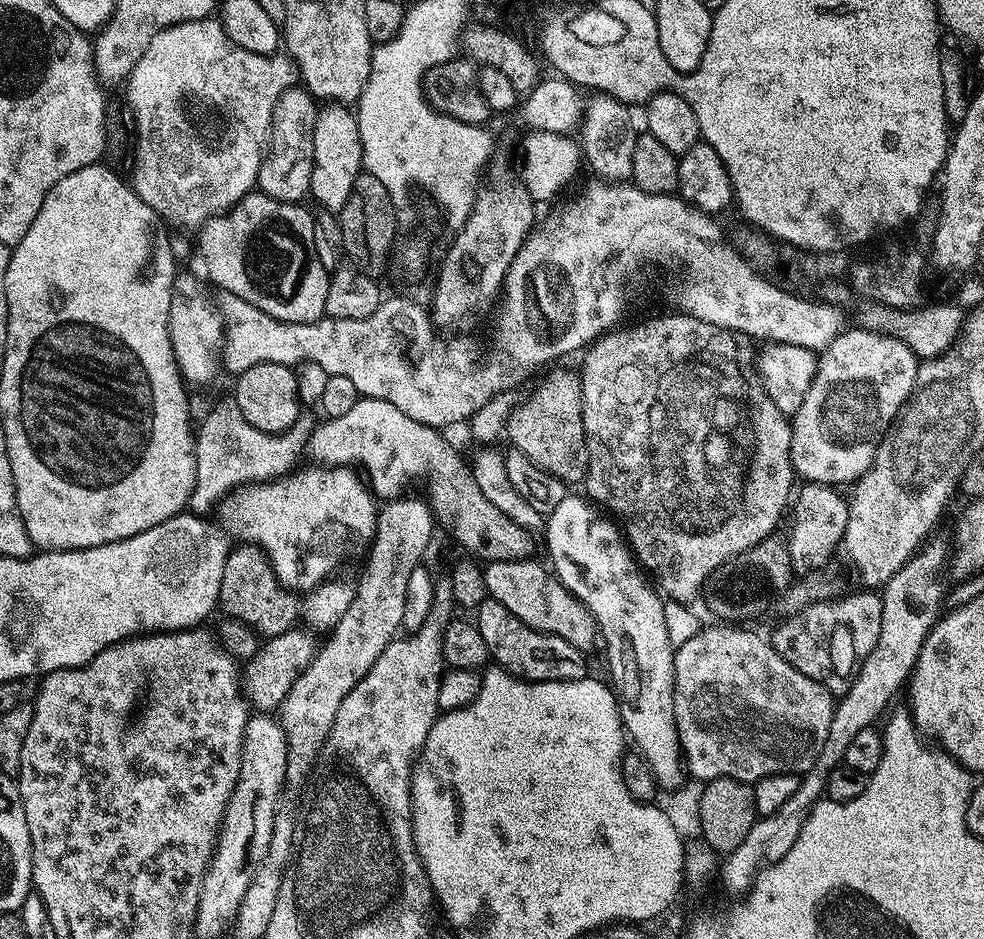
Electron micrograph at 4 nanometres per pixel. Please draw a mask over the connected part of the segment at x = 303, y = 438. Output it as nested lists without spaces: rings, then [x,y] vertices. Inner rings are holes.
[[[235,395],[220,397],[196,430],[193,445],[196,460],[195,490],[189,500],[189,509],[195,515],[202,514],[211,507],[213,509],[233,488],[287,475],[295,469],[295,463],[303,452],[305,455],[317,425],[312,415],[302,412],[282,432],[258,430],[243,417]]]

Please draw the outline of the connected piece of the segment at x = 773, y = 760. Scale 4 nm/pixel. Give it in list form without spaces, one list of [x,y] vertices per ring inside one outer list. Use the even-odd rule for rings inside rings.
[[[716,626],[720,628],[701,627],[700,632],[694,634],[684,645],[675,649],[674,658],[674,714],[676,715],[676,729],[680,735],[680,747],[684,753],[684,763],[687,771],[699,782],[717,780],[725,776],[734,778],[743,784],[754,785],[762,778],[770,774],[782,774],[783,772],[795,772],[803,774],[814,766],[815,759],[821,753],[826,743],[827,732],[831,729],[832,713],[834,709],[834,696],[827,688],[824,688],[814,678],[806,678],[790,662],[786,662],[784,656],[780,656],[772,649],[771,643],[764,640],[756,632],[747,632],[744,626]]]

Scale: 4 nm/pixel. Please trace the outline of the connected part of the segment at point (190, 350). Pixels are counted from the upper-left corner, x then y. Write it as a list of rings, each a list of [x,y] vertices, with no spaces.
[[[181,271],[174,278],[170,310],[168,311],[170,342],[174,350],[176,365],[185,381],[208,380],[218,368],[218,345],[222,340],[222,318],[215,307],[208,304],[200,280],[190,273]]]

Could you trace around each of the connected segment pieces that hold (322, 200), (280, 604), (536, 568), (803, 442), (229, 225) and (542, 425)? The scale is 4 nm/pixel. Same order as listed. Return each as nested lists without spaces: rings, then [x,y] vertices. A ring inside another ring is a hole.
[[[328,102],[316,113],[314,126],[314,170],[312,171],[311,199],[320,203],[325,212],[339,213],[350,198],[350,190],[364,166],[362,138],[358,134],[355,111],[340,102]]]
[[[240,542],[235,547],[236,549],[233,552],[229,551],[224,558],[218,601],[222,612],[224,608],[223,615],[241,620],[253,632],[264,638],[293,631],[300,615],[300,600],[297,593],[280,587],[280,581],[272,573],[268,555],[257,544]]]
[[[536,558],[491,561],[483,569],[487,595],[502,602],[502,606],[506,606],[514,618],[526,622],[526,626],[562,638],[582,653],[591,653],[591,648],[598,644],[595,618],[573,592],[566,590],[562,581],[555,579],[545,565],[544,568]]]
[[[852,326],[849,332],[848,329],[841,331],[819,353],[810,390],[806,390],[802,406],[798,406],[798,410],[791,413],[790,458],[793,473],[801,481],[810,484],[841,486],[840,484],[851,485],[859,480],[865,470],[872,466],[880,443],[892,431],[904,403],[912,396],[917,367],[918,357],[893,336],[879,336],[856,326]]]
[[[253,190],[241,198],[233,208],[211,216],[199,229],[198,256],[208,271],[208,276],[217,284],[220,292],[229,292],[250,306],[258,306],[270,318],[282,322],[315,324],[325,319],[326,290],[330,269],[318,262],[318,250],[314,250],[314,216],[300,208],[299,203],[282,202],[270,198],[265,192]]]
[[[553,367],[548,377],[529,394],[513,412],[506,416],[506,440],[511,447],[522,450],[526,458],[539,465],[540,468],[559,477],[569,486],[579,485],[588,475],[588,443],[584,440],[584,423],[582,422],[582,386],[580,377],[568,368]]]

